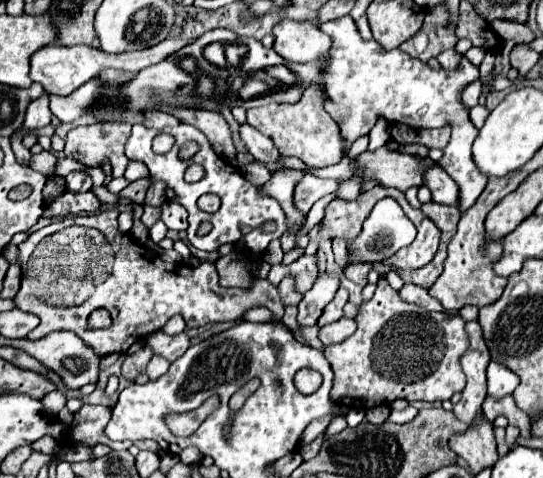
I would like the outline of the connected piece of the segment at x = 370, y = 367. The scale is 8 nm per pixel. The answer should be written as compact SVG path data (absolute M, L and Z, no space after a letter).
M380 277L376 293L370 301L360 305L360 313L356 315L358 329L354 335L344 339L338 345L324 347L324 357L328 359L334 371L334 387L330 391L330 399L338 405L360 405L360 407L376 407L388 405L396 399L406 401L446 401L456 391L462 391L466 385L466 377L460 367L460 357L468 349L468 335L464 331L464 319L460 315L448 313L430 313L424 307L416 307L406 303L398 291L394 291L386 277Z

